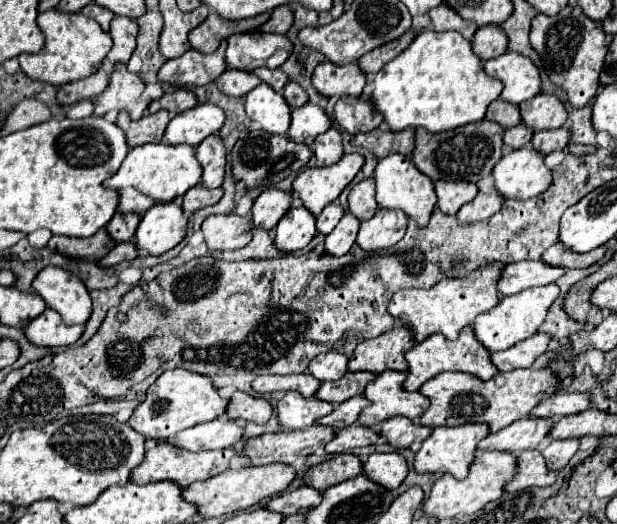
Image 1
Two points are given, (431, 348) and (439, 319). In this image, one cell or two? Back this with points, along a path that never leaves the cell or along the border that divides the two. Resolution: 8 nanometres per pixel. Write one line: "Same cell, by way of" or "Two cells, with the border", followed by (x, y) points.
Two cells, with the border (417, 343), (425, 341), (433, 334), (442, 334), (448, 339), (456, 340), (460, 337), (464, 327), (471, 326)

